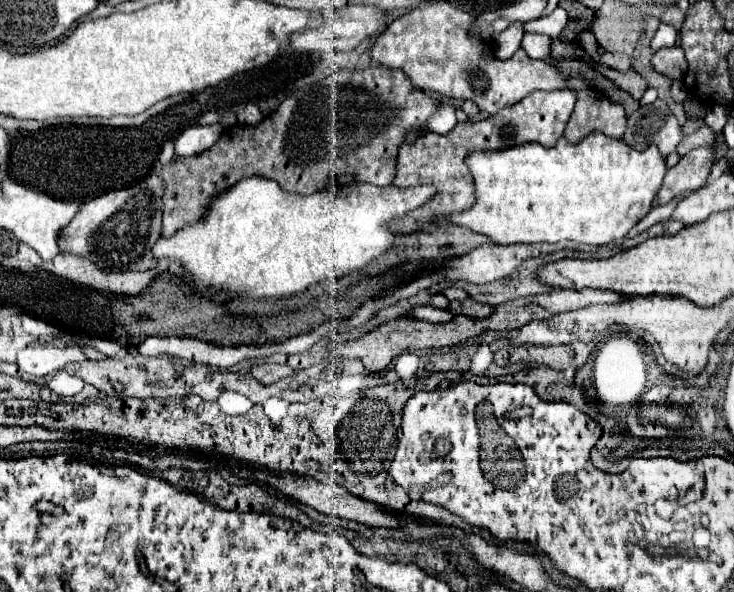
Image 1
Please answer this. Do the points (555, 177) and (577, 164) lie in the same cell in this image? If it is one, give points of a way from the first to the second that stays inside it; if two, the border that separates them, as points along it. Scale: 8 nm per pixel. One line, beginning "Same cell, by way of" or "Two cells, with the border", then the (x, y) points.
Same cell, by way of (568, 173)

